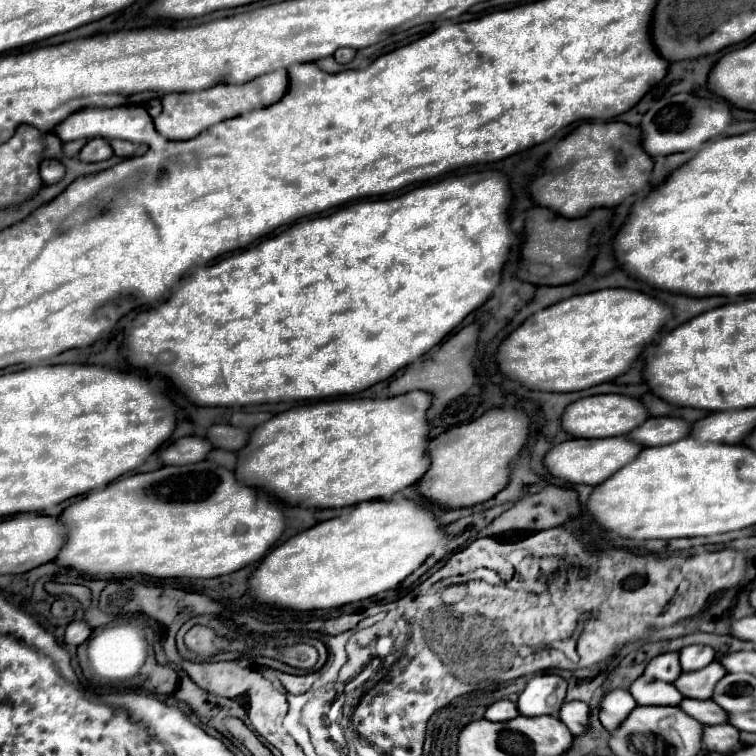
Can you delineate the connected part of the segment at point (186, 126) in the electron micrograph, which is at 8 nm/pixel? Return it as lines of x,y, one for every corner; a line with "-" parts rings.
274,71
270,75
262,75
258,79
252,79
244,85
214,85
206,91
194,91
194,93
174,93
162,97
162,113
153,119
156,131
170,139
170,141
186,141
194,135
206,131
214,123
244,115
254,109
270,107
272,103
278,103
282,95
288,91
288,71

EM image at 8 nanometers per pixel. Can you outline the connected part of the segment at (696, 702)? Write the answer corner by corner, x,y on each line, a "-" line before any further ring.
682,699
682,703
678,705
682,711
686,711
690,717
698,719
702,725
718,725
718,723
726,723
726,711
722,711
722,707
718,707
712,699
708,701
700,701
700,699

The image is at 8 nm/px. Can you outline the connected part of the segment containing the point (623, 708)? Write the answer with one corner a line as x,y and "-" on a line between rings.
612,689
610,693
604,695
604,699
600,703
598,719
604,729
614,731
630,715
630,711
634,707
636,707
634,697
626,689

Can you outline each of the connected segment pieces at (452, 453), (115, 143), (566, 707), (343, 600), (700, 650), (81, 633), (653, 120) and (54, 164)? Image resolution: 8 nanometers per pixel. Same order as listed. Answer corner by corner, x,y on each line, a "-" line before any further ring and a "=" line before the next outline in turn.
502,407
490,409
472,423
452,427
428,443
430,467
418,481
418,493
444,509
474,507
500,493
510,479
510,465
528,439
526,413
=
110,139
110,143
112,143
112,149
118,157
131,157
134,155
135,143
128,143
128,141
122,141
122,139
=
566,701
558,713
558,719
570,729
572,735
582,735
588,727
588,705
582,701
=
364,501
356,509
322,521
298,535
292,535
284,543
276,545
250,573
248,593
254,601
292,611
312,611
312,609
332,609
362,599
376,597
382,591
394,589
402,583
414,569
418,569
426,557
434,553
442,539
442,529
438,527
434,515
426,503
414,501
=
690,645
680,651
682,671
698,671
714,661
714,649
706,645
=
74,621
74,623
70,623
70,625
66,627
64,643
78,647
78,645
82,645
82,643
90,637
90,633
92,633
92,629
90,629
84,621
=
690,93
666,95
660,97
642,117
640,131
642,131
642,149
650,157
658,155
672,155
680,151
698,149
704,141
720,135
732,123
728,105
720,99
700,99
=
44,159
40,165
40,175
44,185
54,185
62,181
62,177
66,175
66,167
58,159

